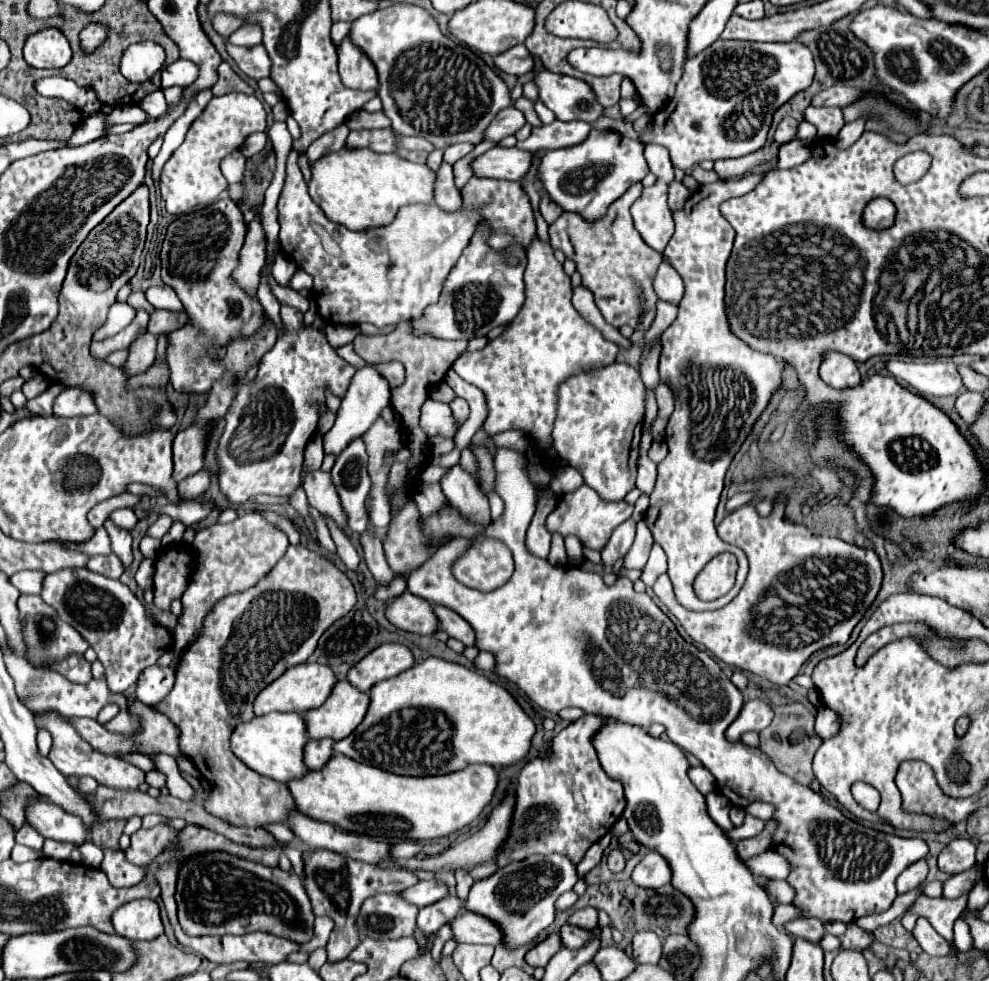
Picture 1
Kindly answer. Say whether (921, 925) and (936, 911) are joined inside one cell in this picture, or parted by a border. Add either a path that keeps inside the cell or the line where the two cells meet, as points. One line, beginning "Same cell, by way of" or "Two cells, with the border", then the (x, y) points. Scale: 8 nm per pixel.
Two cells, with the border (919, 917), (927, 918), (932, 923), (932, 926), (935, 926), (935, 929), (950, 943), (950, 955)

